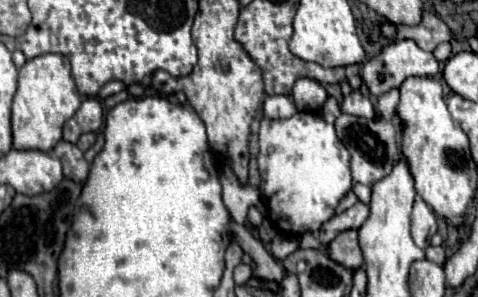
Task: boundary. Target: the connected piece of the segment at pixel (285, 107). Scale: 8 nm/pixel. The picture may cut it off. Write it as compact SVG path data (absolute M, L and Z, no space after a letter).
M268 96L264 100L266 118L288 118L292 114L296 114L296 106L290 96Z

